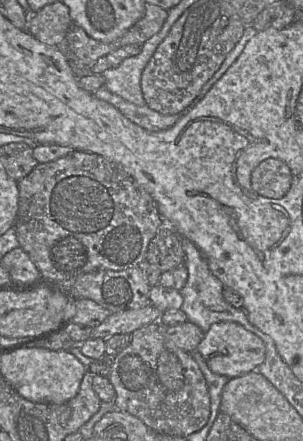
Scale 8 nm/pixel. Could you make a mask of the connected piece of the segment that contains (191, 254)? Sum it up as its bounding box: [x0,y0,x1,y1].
[180,238,260,336]

